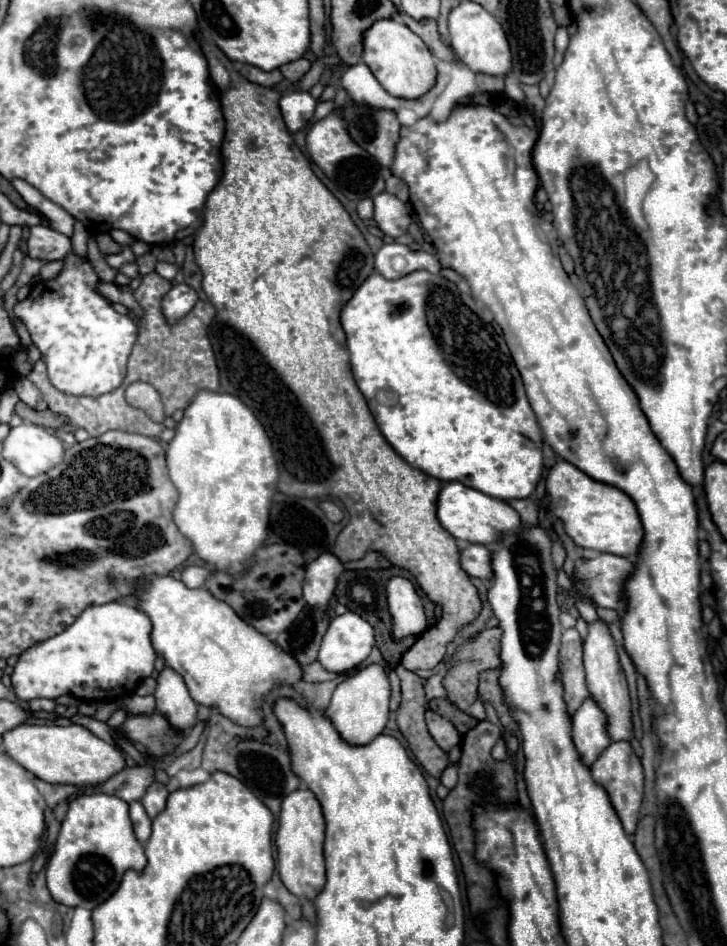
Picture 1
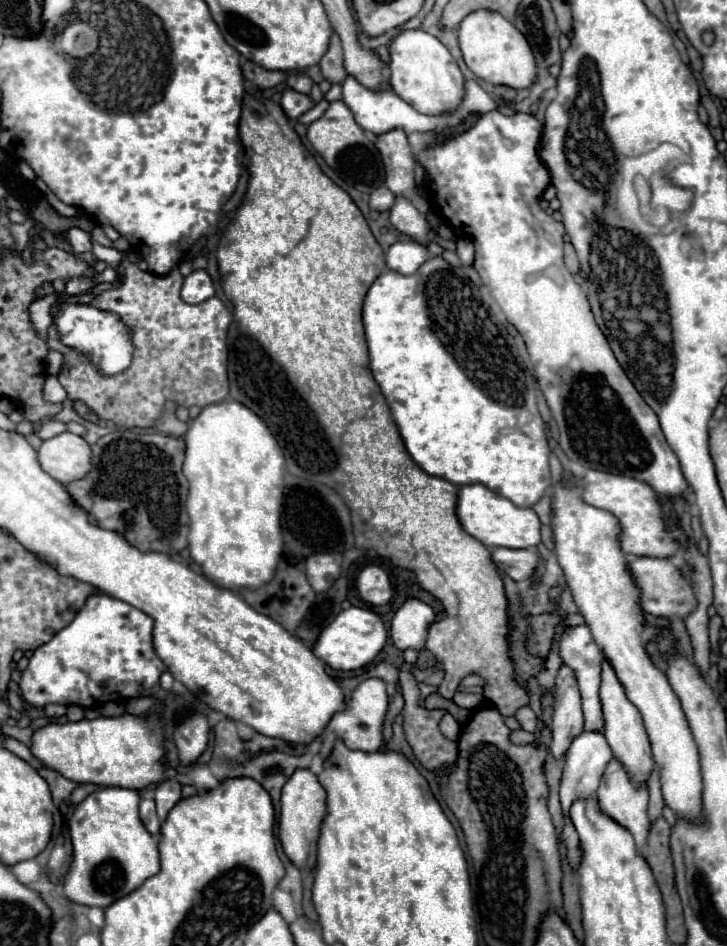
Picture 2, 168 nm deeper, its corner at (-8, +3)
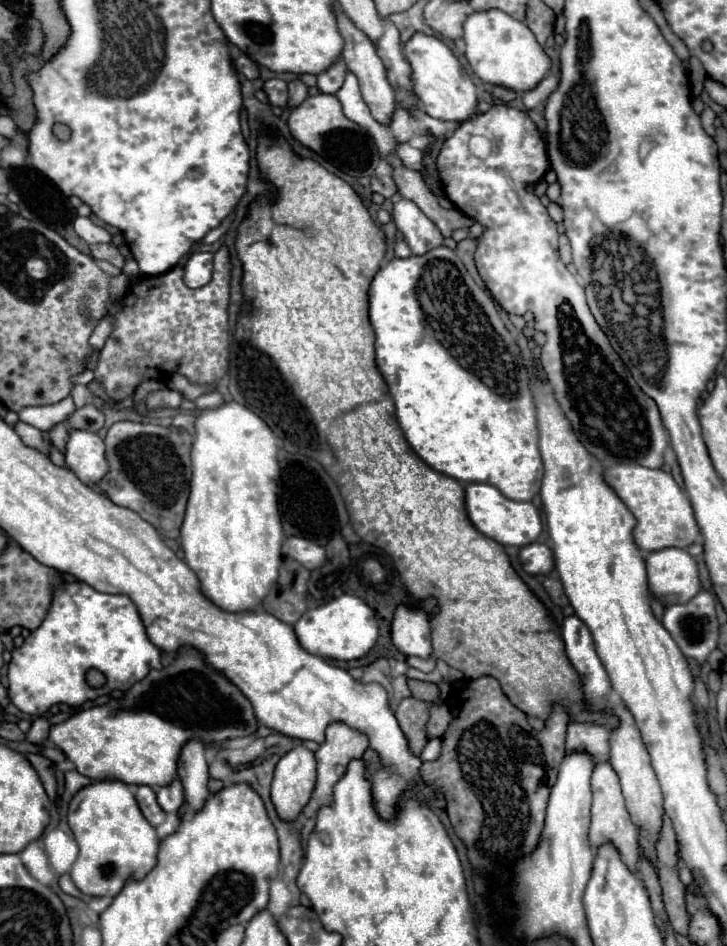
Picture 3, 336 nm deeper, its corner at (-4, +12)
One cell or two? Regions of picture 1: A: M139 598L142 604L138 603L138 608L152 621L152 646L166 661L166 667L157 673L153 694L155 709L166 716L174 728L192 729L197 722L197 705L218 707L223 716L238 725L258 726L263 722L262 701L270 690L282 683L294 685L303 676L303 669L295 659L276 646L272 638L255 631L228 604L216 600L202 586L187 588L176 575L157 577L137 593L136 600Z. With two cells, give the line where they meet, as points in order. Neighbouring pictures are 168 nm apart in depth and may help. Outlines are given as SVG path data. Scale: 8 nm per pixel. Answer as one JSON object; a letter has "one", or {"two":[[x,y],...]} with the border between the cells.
{"A":{"two":[[166,665],[171,667],[183,679],[187,692],[197,704]]}}

